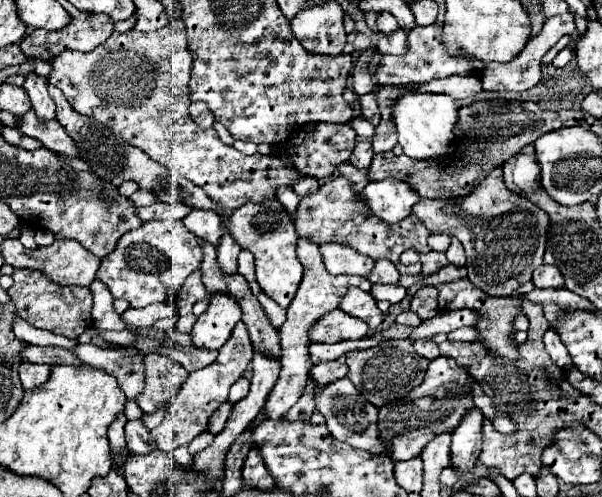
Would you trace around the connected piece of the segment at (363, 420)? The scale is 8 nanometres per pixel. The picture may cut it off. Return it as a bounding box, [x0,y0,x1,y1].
[315,377,385,455]

